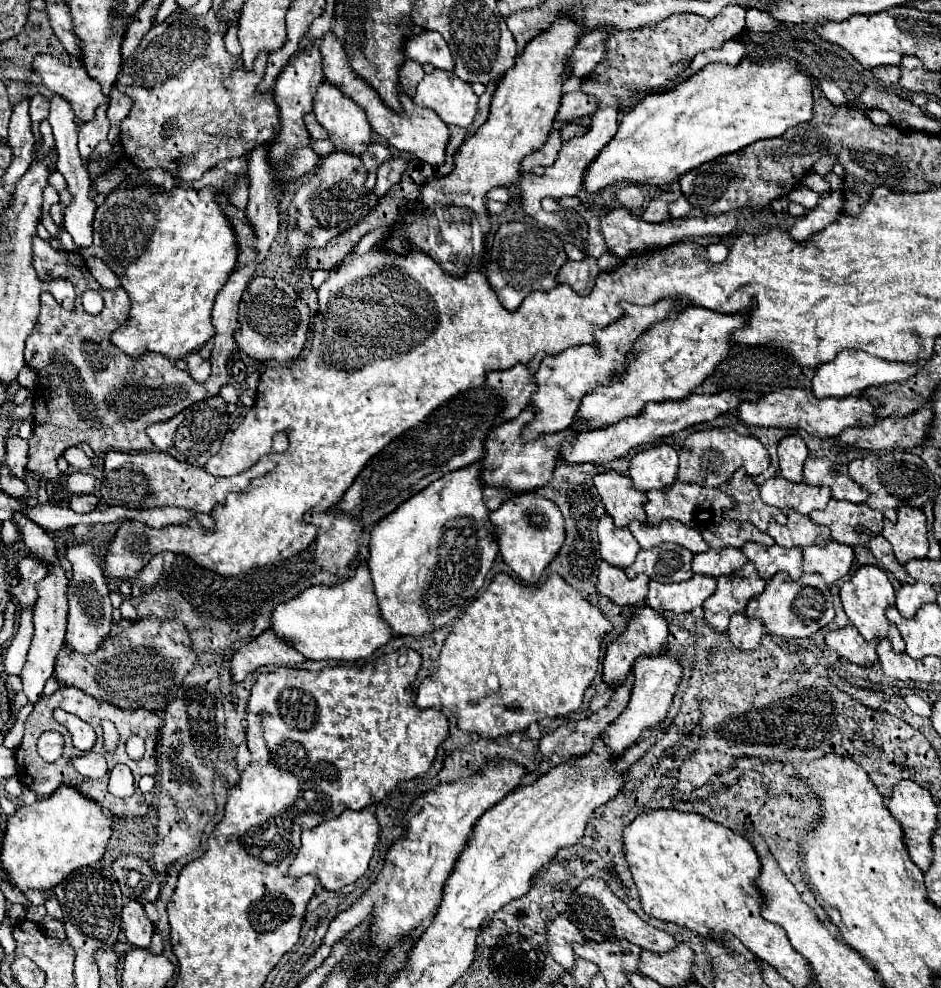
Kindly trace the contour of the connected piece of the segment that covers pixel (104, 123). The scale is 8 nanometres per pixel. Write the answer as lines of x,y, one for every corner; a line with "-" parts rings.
101,105
99,113
95,113
95,121
83,123
83,127
79,129
79,153
81,153
83,165
87,165
95,145
103,141
109,133
109,121
105,117
105,111
107,111
107,105

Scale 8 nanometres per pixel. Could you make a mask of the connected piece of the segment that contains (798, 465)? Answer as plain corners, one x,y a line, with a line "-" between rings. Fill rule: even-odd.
787,435
779,441
779,469
781,475
793,483
803,481
803,463
809,457
807,445
799,435

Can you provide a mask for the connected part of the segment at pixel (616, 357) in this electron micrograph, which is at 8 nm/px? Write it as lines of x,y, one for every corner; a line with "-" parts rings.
663,299
653,305
633,305
627,301
621,301
625,309
625,317
619,319
619,323
611,323
605,329
595,329
597,349
591,345
579,345
565,349
561,355
547,355
539,371
535,373
535,385
537,389
531,393
529,407
535,411
535,419
523,427
523,439
535,441
543,433
559,433
573,425
575,409
579,407
579,401
583,399
583,393
591,389
591,385
599,385
599,381
607,381
615,369
623,369
623,357
631,351
635,339
649,329
653,323
663,321
671,311
683,309
687,303
679,299

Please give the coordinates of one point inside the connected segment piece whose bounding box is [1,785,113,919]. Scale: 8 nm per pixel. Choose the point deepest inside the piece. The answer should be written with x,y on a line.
44,842

